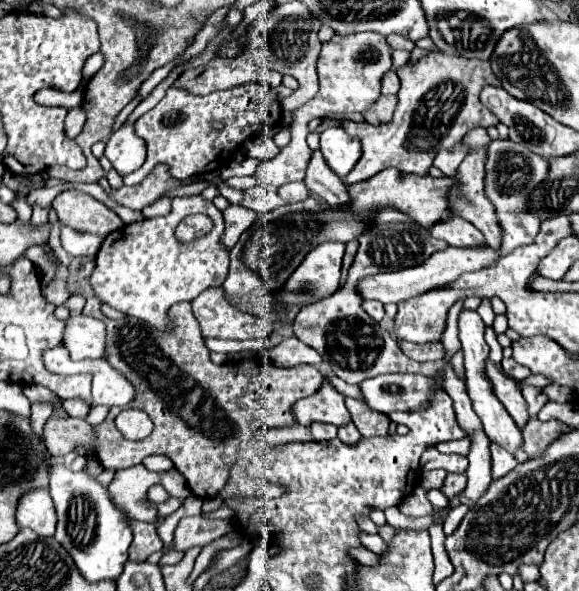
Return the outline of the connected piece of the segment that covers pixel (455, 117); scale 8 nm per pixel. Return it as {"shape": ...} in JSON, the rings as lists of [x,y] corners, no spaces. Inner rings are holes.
{"shape":[[[432,52],[422,56],[412,64],[412,72],[398,72],[402,82],[400,92],[396,94],[398,104],[394,116],[386,124],[372,126],[368,122],[342,122],[342,128],[358,136],[362,142],[362,158],[344,178],[344,184],[362,182],[378,174],[380,170],[394,166],[404,174],[426,174],[432,166],[432,160],[438,150],[452,148],[460,142],[472,128],[488,128],[491,140],[496,140],[498,118],[480,102],[480,92],[484,86],[500,86],[498,78],[492,72],[488,60],[466,60],[462,56],[448,56],[444,52]]]}

